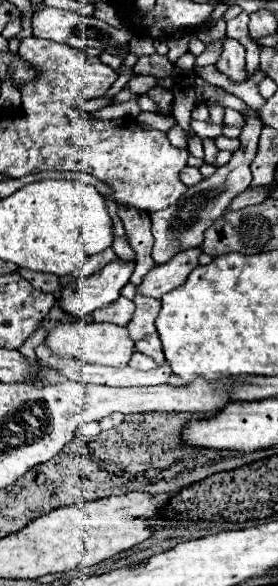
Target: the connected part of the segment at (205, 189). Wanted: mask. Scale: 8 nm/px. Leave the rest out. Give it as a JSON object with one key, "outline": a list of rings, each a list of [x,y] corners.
{"outline":[[[249,108],[243,112],[243,120],[245,120],[245,126],[241,128],[241,134],[239,134],[239,142],[241,142],[241,148],[237,152],[233,152],[233,158],[229,160],[227,166],[221,166],[215,170],[215,174],[211,178],[205,178],[201,180],[199,184],[191,186],[175,206],[169,206],[165,210],[159,210],[159,212],[153,212],[151,214],[151,232],[153,232],[153,238],[155,238],[155,246],[153,246],[153,260],[155,264],[163,264],[167,260],[171,260],[177,252],[181,250],[187,250],[187,248],[197,248],[201,242],[203,242],[203,232],[217,220],[225,214],[227,206],[231,204],[231,200],[241,194],[243,190],[249,188],[251,184],[251,162],[257,154],[257,142],[259,142],[259,134],[261,134],[261,120],[257,118],[257,110]]]}

